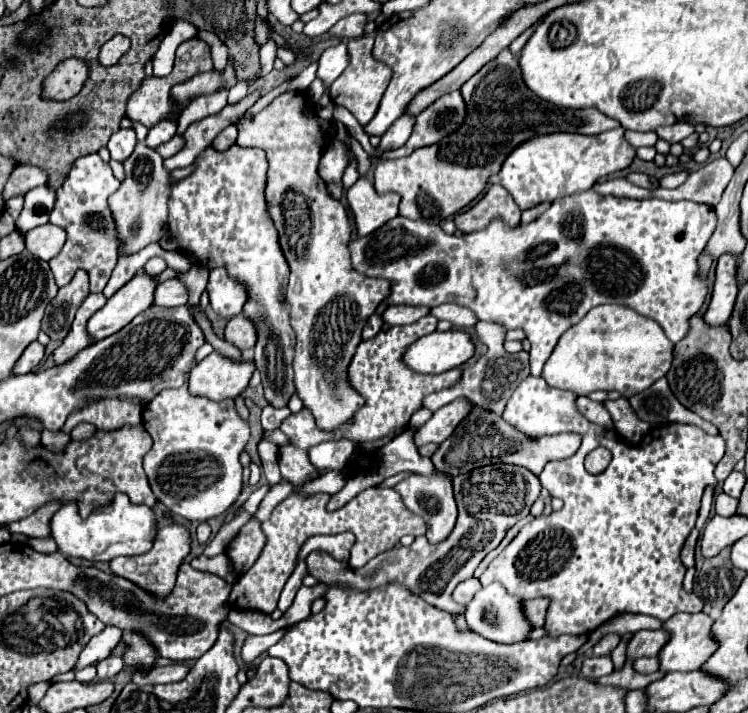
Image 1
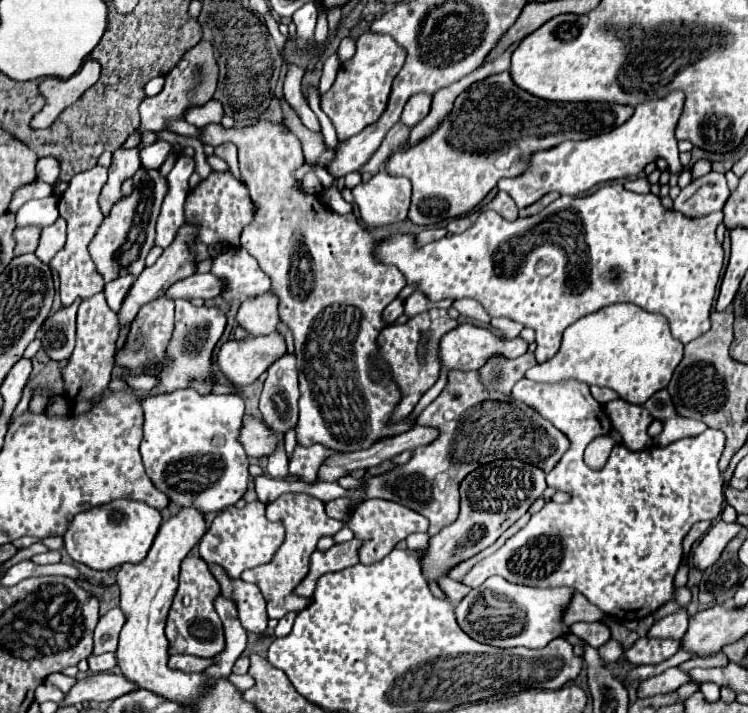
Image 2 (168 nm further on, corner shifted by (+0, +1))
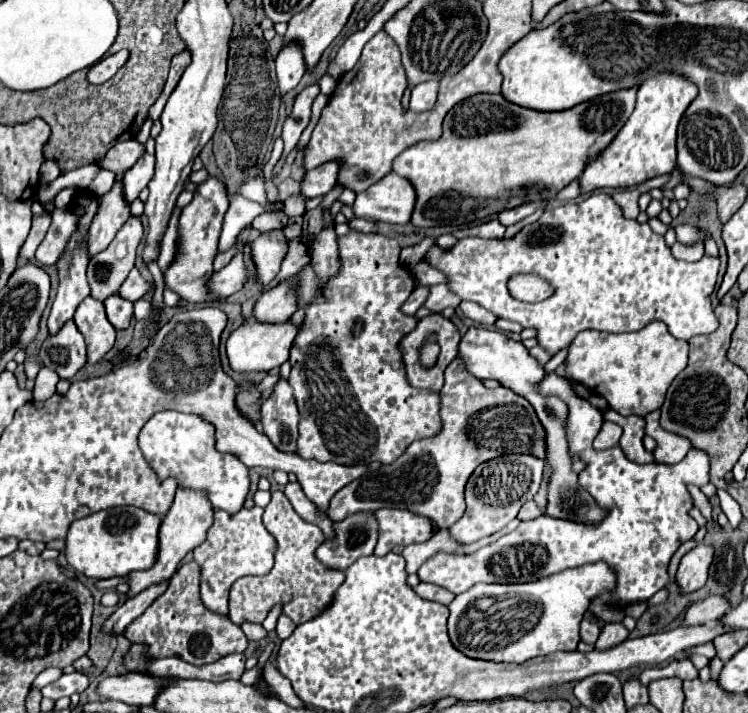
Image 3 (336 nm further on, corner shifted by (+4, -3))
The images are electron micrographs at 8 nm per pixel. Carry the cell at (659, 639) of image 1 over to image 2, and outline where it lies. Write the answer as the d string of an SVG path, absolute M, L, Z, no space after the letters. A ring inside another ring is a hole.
M682 607L676 613L660 619L652 625L648 637L660 637L660 639L682 639L684 631L688 629L688 611Z

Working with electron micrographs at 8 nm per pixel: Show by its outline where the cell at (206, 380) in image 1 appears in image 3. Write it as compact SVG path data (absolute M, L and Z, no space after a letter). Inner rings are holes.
M248 321L242 327L238 327L226 341L226 353L230 367L236 373L268 373L274 367L280 367L288 359L288 351L292 347L292 341L296 337L298 327L292 323L280 323L280 325L268 325L268 323L256 323Z

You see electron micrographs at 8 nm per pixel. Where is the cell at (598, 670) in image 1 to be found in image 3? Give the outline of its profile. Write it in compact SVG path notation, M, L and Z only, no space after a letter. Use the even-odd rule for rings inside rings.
M608 623L602 629L602 633L600 633L600 637L598 637L598 641L596 641L594 647L598 651L606 651L608 647L616 647L624 639L628 639L628 629L622 623Z

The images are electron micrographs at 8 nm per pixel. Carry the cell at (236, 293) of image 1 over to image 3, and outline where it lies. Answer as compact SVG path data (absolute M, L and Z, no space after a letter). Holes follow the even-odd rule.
M278 231L272 235L264 235L264 239L256 239L250 245L250 257L256 269L256 281L264 287L268 285L280 271L280 263L286 257L288 247L284 247L284 235Z

